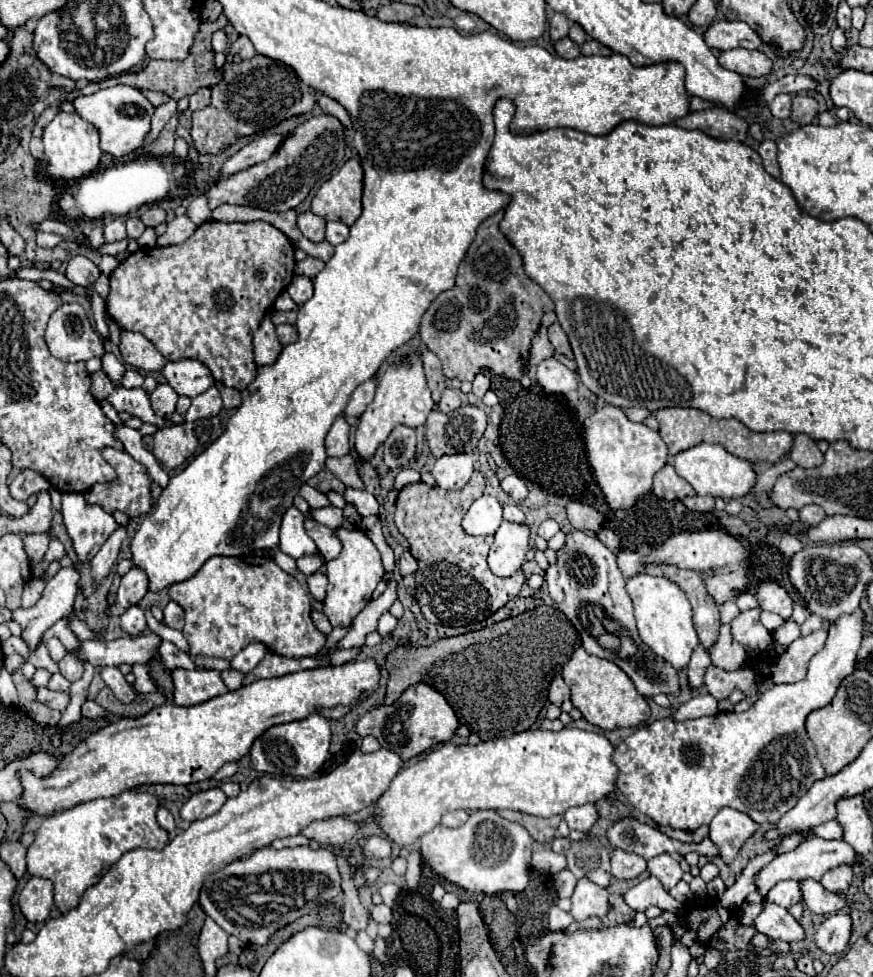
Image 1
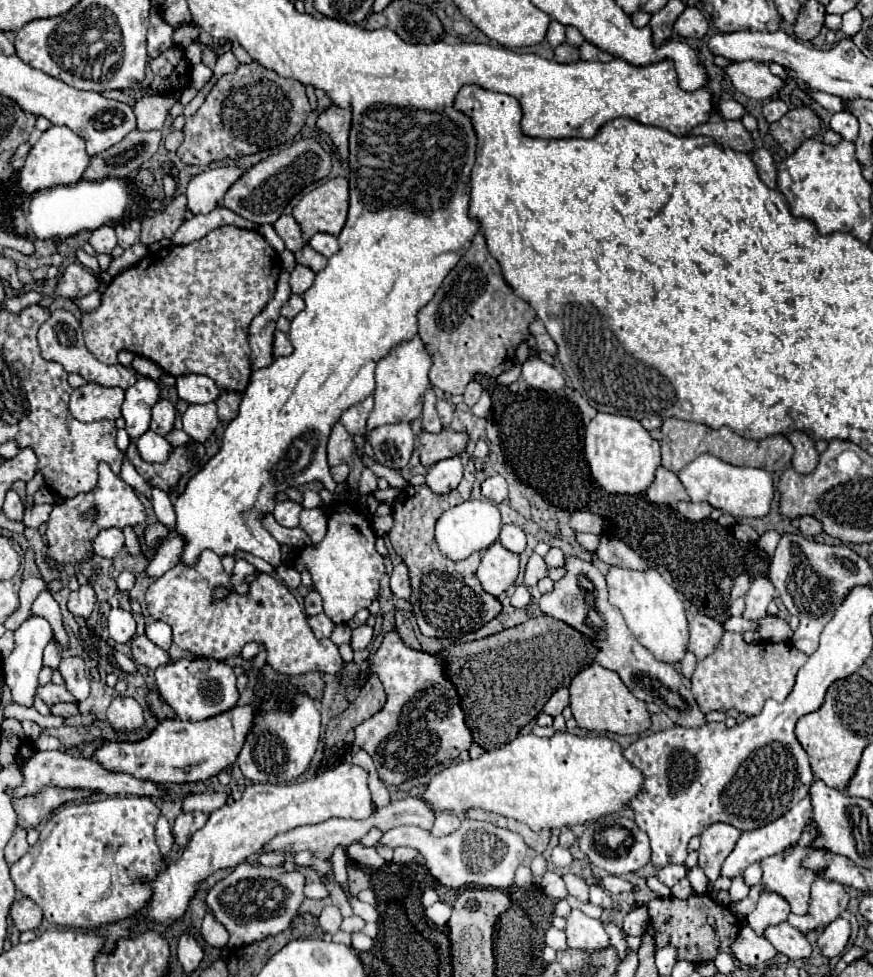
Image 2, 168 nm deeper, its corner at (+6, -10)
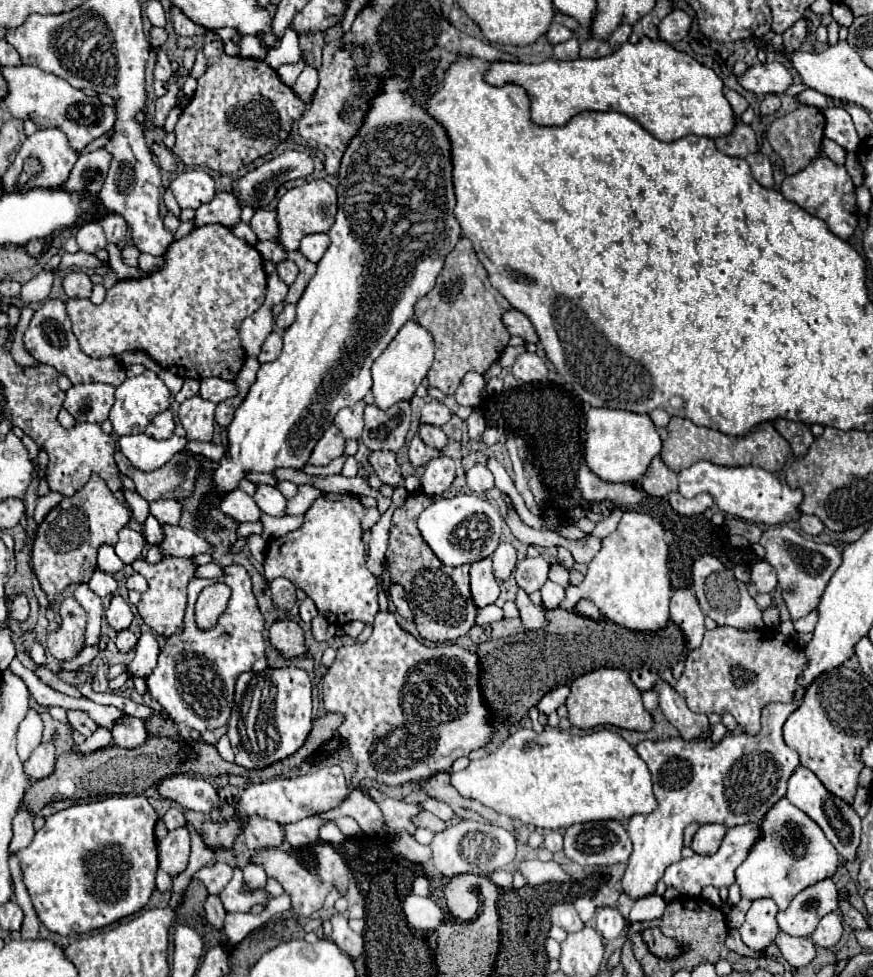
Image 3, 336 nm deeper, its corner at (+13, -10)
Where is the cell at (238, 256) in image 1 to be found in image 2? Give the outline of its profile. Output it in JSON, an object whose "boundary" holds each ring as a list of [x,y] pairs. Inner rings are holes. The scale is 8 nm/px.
{"boundary":[[[222,226],[184,246],[168,246],[150,252],[112,280],[102,294],[102,304],[94,312],[82,312],[80,326],[86,348],[104,364],[116,364],[118,352],[128,350],[156,362],[172,376],[204,374],[222,390],[242,392],[252,374],[248,326],[272,298],[280,272],[280,256],[264,236],[256,230],[242,230],[236,226]]]}

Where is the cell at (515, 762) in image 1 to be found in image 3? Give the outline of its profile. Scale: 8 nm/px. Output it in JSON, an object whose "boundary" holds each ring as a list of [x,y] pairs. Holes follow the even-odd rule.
{"boundary":[[[606,727],[591,736],[571,736],[561,728],[545,728],[541,734],[531,728],[519,728],[487,758],[471,760],[465,770],[451,772],[451,786],[463,798],[477,800],[499,814],[545,830],[565,830],[573,824],[593,820],[623,820],[637,812],[647,814],[657,806],[647,764],[639,758],[633,746]]]}

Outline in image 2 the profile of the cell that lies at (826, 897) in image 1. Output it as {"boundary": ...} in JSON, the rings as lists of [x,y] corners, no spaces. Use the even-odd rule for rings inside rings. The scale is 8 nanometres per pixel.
{"boundary":[[[810,822],[810,824],[804,826],[804,832],[802,832],[802,836],[800,836],[800,840],[796,844],[792,844],[790,848],[786,848],[786,850],[774,854],[774,856],[768,856],[768,858],[762,858],[760,860],[760,866],[762,866],[762,886],[764,886],[764,890],[780,894],[790,904],[790,908],[792,908],[794,914],[806,914],[806,906],[808,906],[808,898],[810,898],[812,870],[802,868],[802,860],[812,850],[826,850],[826,848],[812,846],[812,842],[816,838],[818,838],[818,828],[816,828],[814,822]]]}

